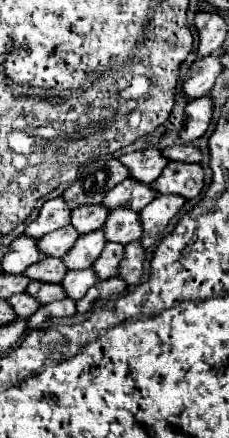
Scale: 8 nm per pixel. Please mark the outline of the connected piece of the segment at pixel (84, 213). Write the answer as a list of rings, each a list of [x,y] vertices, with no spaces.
[[[87,205],[71,211],[71,225],[79,229],[79,235],[93,233],[103,227],[109,211],[103,205]]]

